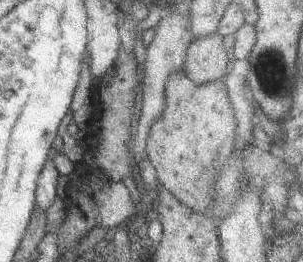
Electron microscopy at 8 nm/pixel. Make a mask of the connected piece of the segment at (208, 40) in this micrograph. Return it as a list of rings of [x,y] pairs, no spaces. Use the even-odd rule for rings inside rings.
[[[220,35],[193,40],[188,47],[183,73],[199,86],[221,81],[230,69],[231,64],[227,66],[229,54]]]

